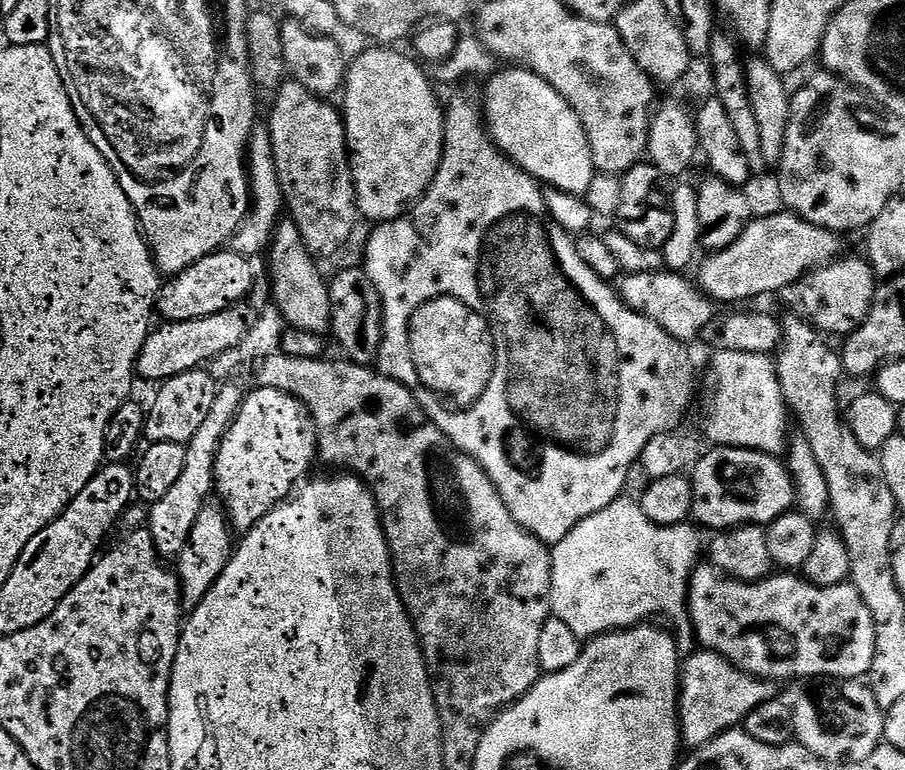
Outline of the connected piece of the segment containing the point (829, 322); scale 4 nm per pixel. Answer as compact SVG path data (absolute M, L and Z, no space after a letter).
M860 258L853 264L838 260L827 266L821 266L811 273L807 284L809 283L808 288L812 293L809 294L808 301L804 304L802 315L813 328L821 333L827 334L829 337L844 338L855 332L866 320L872 302L878 296L878 292L876 292L878 277L872 271L867 259Z

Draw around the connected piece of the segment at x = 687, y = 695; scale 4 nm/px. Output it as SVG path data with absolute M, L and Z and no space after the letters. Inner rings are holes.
M700 650L692 664L682 668L682 687L678 692L678 712L685 729L697 724L701 741L707 742L713 736L735 729L760 704L777 695L771 679L753 676L733 666L724 656L711 650Z

